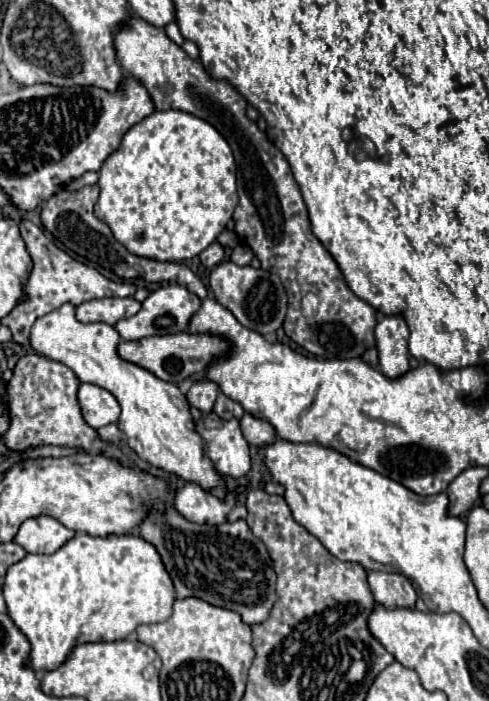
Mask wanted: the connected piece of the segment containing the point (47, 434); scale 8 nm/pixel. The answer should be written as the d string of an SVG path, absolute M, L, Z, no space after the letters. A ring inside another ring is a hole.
M39 354L19 358L13 368L13 378L7 384L7 398L11 400L11 428L7 430L5 444L11 450L23 450L27 446L67 446L83 448L99 454L107 442L97 438L97 432L83 420L77 402L77 376L63 364Z

